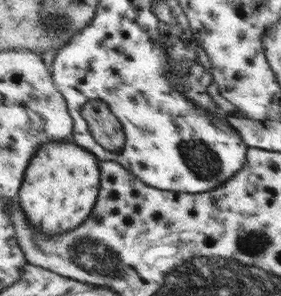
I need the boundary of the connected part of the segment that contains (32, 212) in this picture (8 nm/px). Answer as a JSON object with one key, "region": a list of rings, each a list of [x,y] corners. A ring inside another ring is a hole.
{"region":[[[51,141],[39,147],[19,191],[21,206],[35,230],[63,234],[79,228],[90,217],[99,201],[101,162],[97,155],[74,141]]]}

